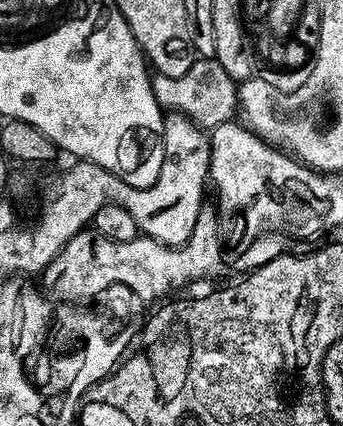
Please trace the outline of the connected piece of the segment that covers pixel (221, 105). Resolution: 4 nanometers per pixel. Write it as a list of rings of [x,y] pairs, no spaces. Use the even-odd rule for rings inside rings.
[[[197,58],[194,65],[182,75],[172,78],[155,74],[152,77],[155,101],[166,111],[182,114],[202,129],[211,129],[229,122],[239,108],[237,82],[226,73],[216,58]]]

